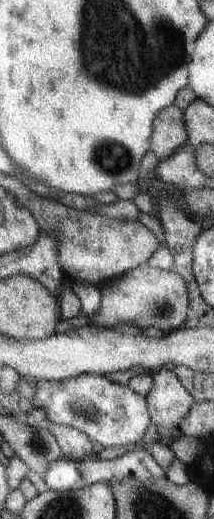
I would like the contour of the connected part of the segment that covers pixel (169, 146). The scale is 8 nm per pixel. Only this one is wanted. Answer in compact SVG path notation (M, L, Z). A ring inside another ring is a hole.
M170 105L154 116L148 148L159 161L168 158L188 138L182 112L180 108Z

